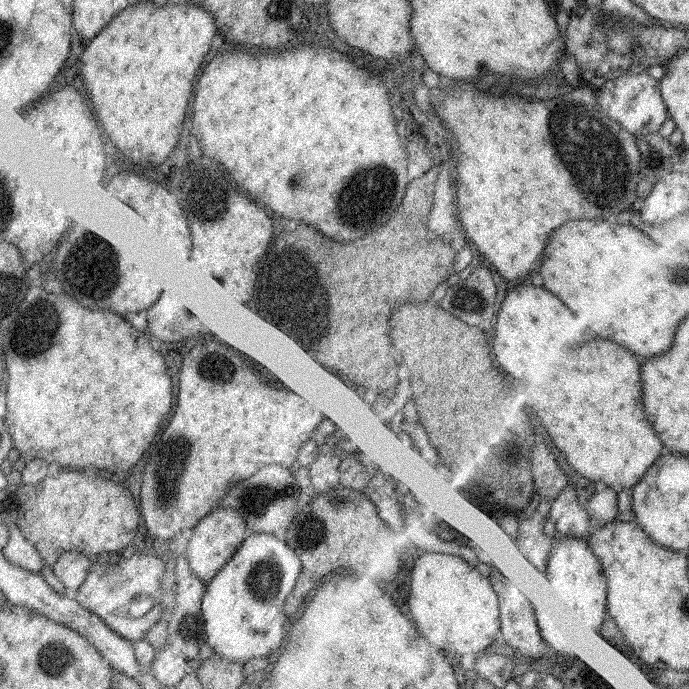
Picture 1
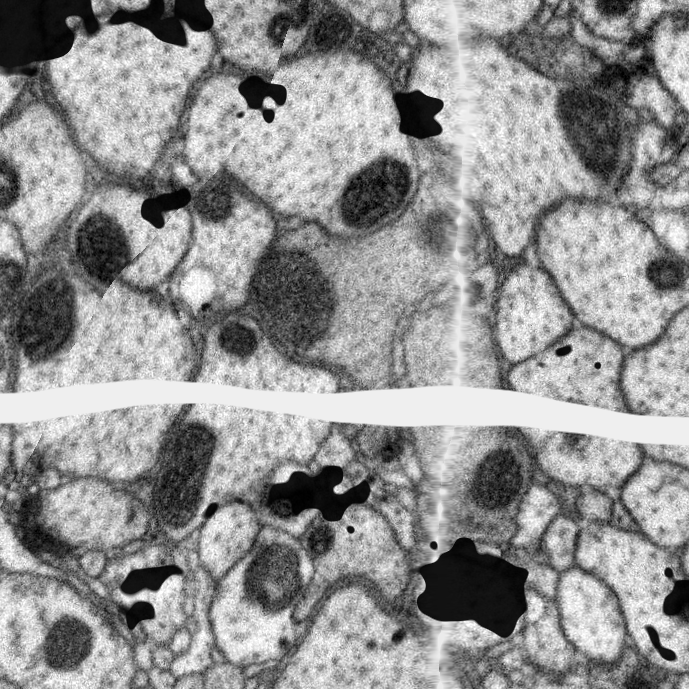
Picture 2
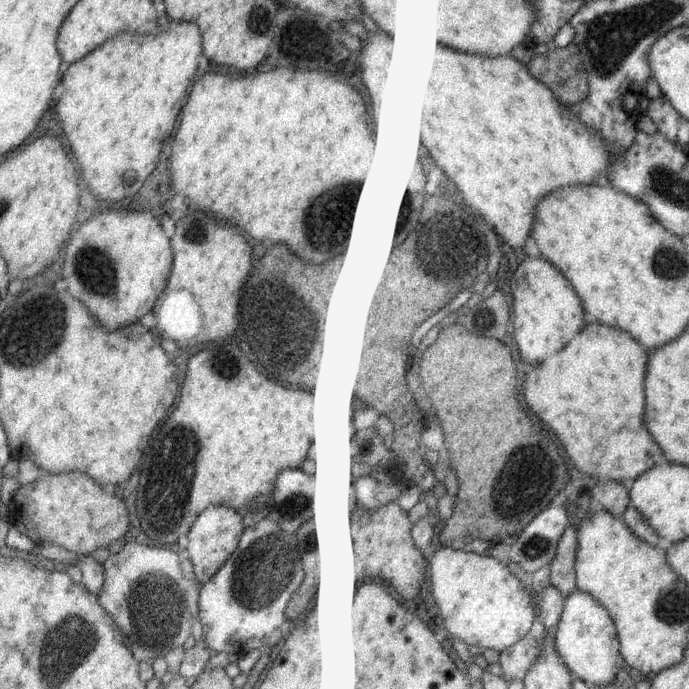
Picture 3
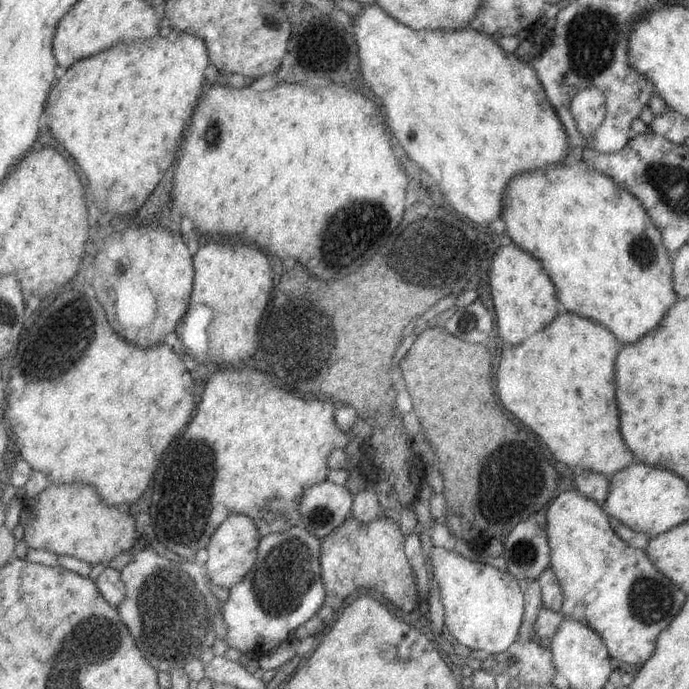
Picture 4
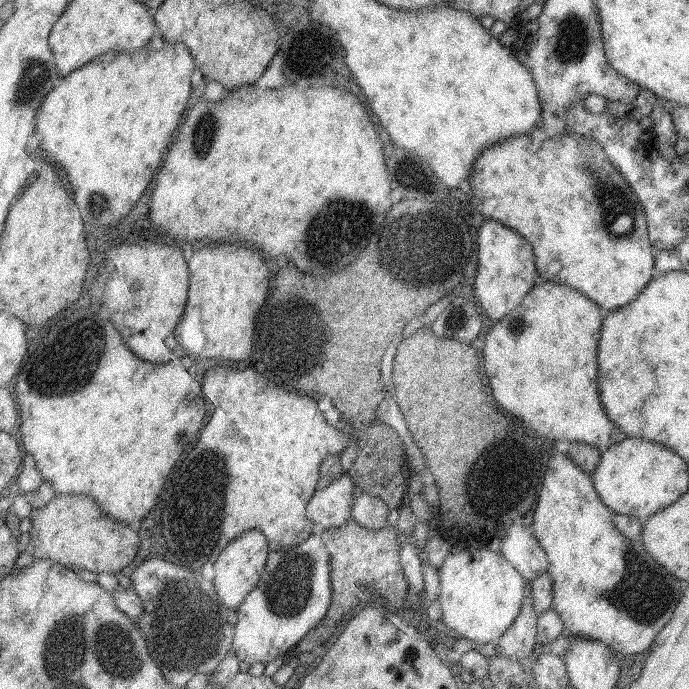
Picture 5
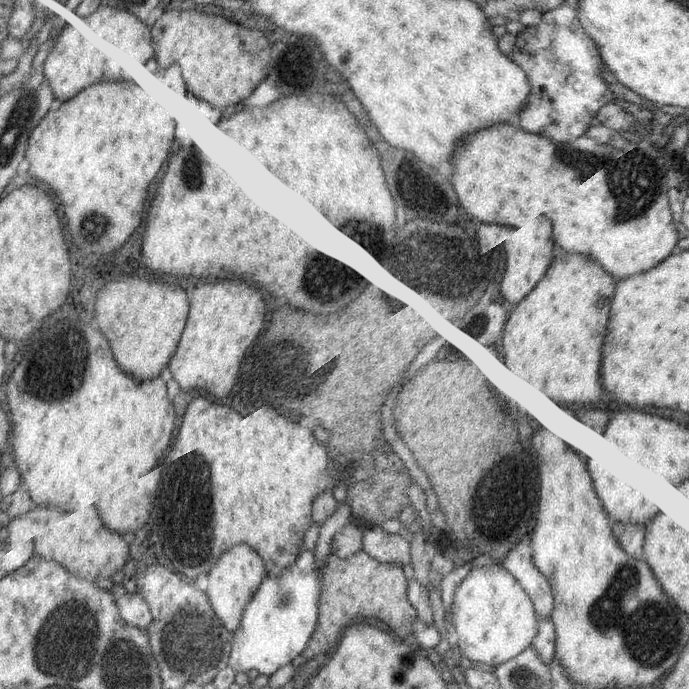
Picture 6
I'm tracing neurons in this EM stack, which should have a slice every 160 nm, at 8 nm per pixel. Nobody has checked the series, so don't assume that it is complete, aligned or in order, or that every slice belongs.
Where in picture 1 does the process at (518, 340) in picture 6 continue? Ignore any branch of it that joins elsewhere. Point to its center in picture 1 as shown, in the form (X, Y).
(590, 403)

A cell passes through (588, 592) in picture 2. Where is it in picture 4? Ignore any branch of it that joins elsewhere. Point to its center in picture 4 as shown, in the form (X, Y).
(581, 660)

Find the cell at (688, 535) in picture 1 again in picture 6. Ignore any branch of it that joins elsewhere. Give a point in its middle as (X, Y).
(640, 455)

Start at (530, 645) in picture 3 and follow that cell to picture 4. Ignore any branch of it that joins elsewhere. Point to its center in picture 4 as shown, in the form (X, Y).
(521, 663)

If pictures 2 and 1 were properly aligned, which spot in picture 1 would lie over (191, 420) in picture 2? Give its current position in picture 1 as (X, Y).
(177, 431)

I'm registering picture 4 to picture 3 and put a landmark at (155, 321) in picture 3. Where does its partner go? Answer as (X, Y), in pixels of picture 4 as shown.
(174, 326)

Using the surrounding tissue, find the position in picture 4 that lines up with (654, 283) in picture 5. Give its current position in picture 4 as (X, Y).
(665, 300)

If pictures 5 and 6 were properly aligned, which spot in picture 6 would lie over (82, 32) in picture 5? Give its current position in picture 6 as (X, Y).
(80, 51)

